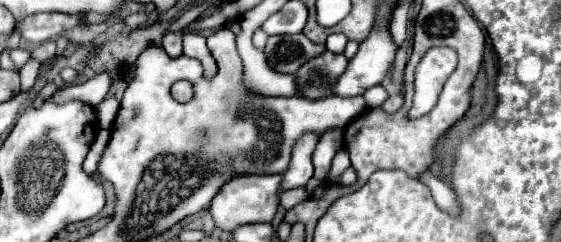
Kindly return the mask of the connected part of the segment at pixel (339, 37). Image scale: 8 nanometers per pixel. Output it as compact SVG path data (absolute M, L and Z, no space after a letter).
M333 33L327 37L327 49L329 51L335 51L335 53L343 53L345 45L347 45L347 37L343 33Z

